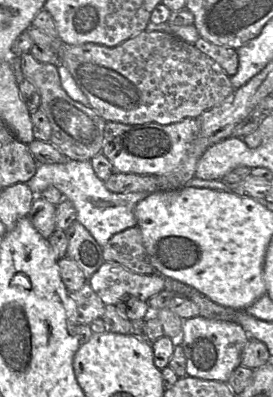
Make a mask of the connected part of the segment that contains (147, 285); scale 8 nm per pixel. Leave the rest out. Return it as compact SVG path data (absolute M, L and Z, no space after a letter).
M113 261L105 262L88 279L105 305L118 305L129 297L147 301L165 289L165 282L165 278L159 273L137 274Z

